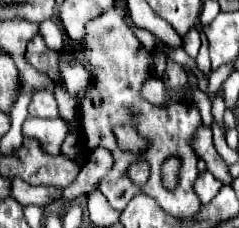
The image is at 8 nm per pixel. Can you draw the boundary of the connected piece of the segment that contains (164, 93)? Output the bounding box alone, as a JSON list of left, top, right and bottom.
[143,78,171,106]

